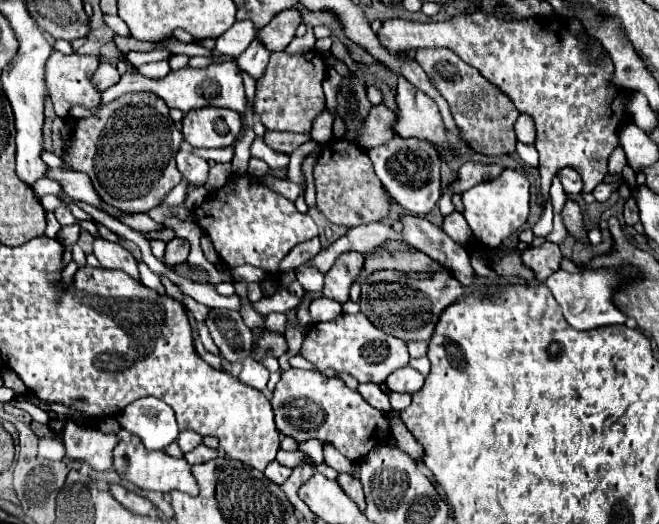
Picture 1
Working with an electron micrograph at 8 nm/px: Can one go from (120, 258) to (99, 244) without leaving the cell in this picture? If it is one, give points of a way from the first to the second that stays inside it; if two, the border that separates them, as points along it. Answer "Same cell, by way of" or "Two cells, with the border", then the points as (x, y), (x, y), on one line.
Same cell, by way of (108, 253)

